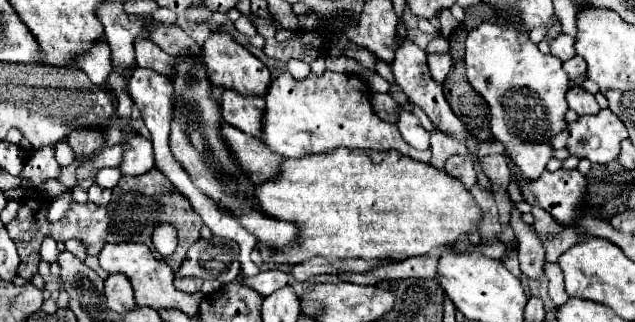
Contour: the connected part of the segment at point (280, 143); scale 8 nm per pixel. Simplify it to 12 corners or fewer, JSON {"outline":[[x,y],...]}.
{"outline":[[280,73],[260,139],[282,157],[412,149],[352,73]]}

